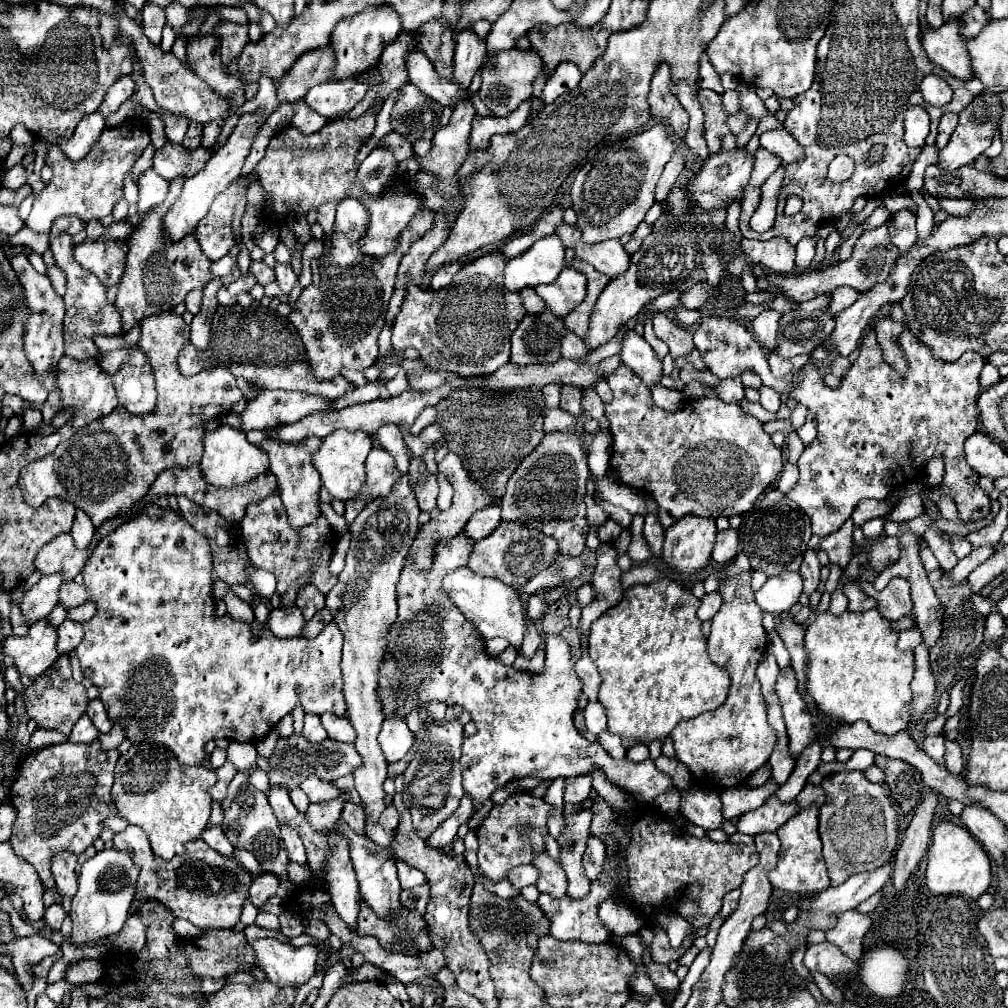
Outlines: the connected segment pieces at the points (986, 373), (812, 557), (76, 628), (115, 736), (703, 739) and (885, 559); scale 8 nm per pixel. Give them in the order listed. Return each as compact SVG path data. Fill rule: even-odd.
M986 363L984 369L982 369L982 375L980 375L980 385L982 385L982 389L988 389L988 387L992 387L992 385L998 383L998 381L1000 381L998 369L996 369L994 365Z
M812 549L806 551L802 567L800 567L800 575L804 579L804 593L806 595L810 595L812 591L818 589L818 583L820 583L820 563L818 563L816 551L812 551Z
M66 619L58 629L58 643L56 643L56 649L58 653L70 653L72 649L76 649L84 637L84 627L82 623L76 623L76 621L70 621Z
M118 723L118 725L114 725L114 727L112 727L112 731L110 731L110 733L100 735L98 739L100 739L100 745L104 747L104 751L116 749L116 747L124 741L124 727Z
M740 573L726 581L722 579L718 591L722 593L724 603L712 619L708 655L712 663L730 673L732 683L728 699L714 711L680 721L670 737L674 739L676 759L690 769L694 778L698 781L707 779L708 788L728 789L740 785L770 759L776 747L776 731L766 721L766 703L760 693L760 681L756 679L756 667L768 641L762 627L762 609L756 605L754 591L750 587L750 573Z
M886 537L884 541L878 543L864 543L862 551L868 549L870 553L870 567L876 569L876 573L880 573L882 569L886 569L890 563L894 563L894 559L900 557L900 541L896 537Z

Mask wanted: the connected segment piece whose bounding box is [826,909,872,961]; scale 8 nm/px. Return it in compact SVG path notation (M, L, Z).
M850 909L838 919L836 927L826 933L826 941L836 945L852 961L860 961L862 959L862 937L870 929L870 925L872 925L870 915L862 915Z

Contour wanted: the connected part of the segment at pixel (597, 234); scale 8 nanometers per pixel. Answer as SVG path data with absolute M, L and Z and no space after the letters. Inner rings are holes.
M662 123L648 131L616 141L600 149L574 177L570 197L572 209L578 215L576 227L582 231L584 243L600 243L612 237L632 235L644 221L646 211L654 205L654 189L664 165L674 153L670 129Z

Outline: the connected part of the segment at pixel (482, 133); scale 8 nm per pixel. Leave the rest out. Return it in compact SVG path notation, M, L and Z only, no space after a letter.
M524 101L520 105L520 109L516 109L520 113L512 111L508 117L480 117L480 115L476 115L474 123L472 123L472 135L468 137L468 151L488 149L490 137L496 133L518 131L520 127L526 125L526 119L528 119L531 109L531 102Z

